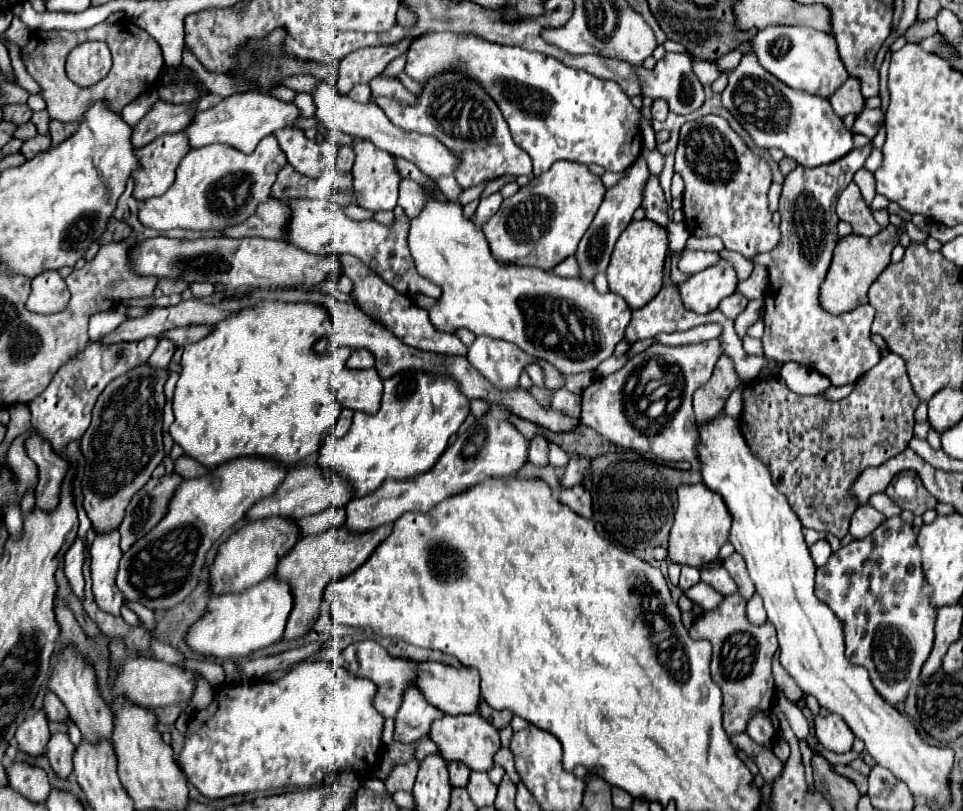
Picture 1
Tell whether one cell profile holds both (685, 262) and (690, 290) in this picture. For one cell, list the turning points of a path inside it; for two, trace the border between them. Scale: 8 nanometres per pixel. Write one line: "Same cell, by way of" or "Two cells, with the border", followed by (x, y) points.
Two cells, with the border (690, 275), (697, 274), (702, 270), (706, 270), (706, 268), (709, 268), (710, 266), (718, 265), (725, 258)

